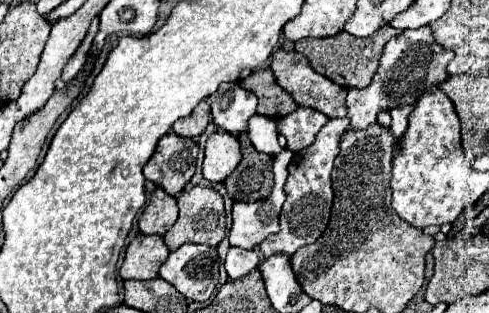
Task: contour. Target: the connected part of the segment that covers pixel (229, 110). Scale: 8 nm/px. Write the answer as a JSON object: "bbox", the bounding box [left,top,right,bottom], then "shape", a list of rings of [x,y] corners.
{"bbox":[209,83,257,133],"shape":[[[221,83],[221,87],[209,97],[213,123],[229,133],[243,133],[247,119],[255,115],[257,95],[245,91],[239,83]]]}

